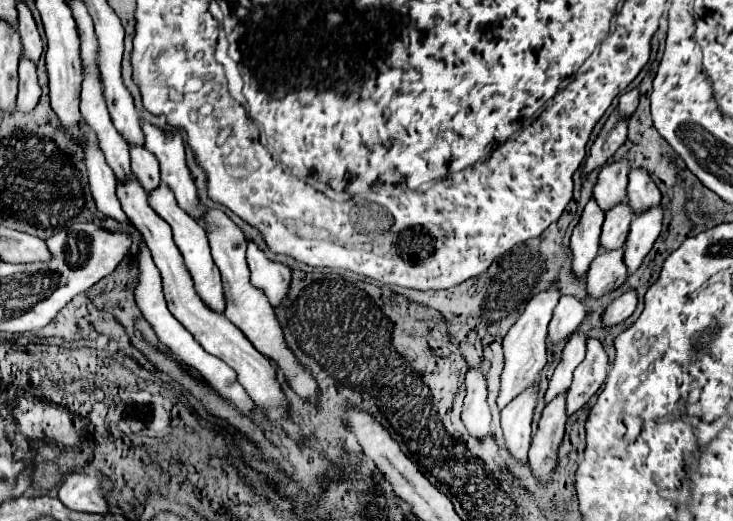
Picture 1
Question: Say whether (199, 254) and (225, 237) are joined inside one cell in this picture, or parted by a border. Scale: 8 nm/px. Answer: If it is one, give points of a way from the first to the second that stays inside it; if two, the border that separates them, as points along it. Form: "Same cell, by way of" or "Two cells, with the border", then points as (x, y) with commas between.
Two cells, with the border (209, 231), (210, 250), (215, 265), (219, 268), (223, 291), (227, 300), (224, 314)

